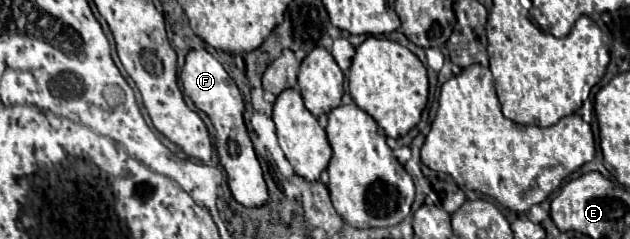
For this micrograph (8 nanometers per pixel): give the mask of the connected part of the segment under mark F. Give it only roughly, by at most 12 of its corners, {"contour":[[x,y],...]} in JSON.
{"contour":[[208,50],[188,52],[184,92],[216,128],[234,200],[268,200],[246,104]]}

